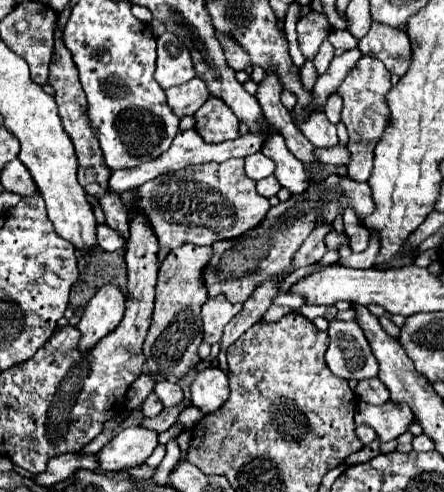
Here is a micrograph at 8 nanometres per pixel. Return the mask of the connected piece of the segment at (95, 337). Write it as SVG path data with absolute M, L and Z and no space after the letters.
M107 283L103 285L95 297L87 303L85 313L77 325L79 337L79 351L93 349L105 335L109 335L123 319L125 311L125 295L119 291L117 285Z

